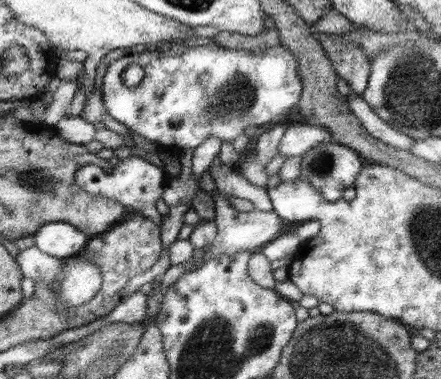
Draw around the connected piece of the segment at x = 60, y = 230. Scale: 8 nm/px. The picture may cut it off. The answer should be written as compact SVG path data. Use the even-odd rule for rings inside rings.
M49 222L34 234L35 246L49 256L66 259L80 255L89 236L67 222Z

